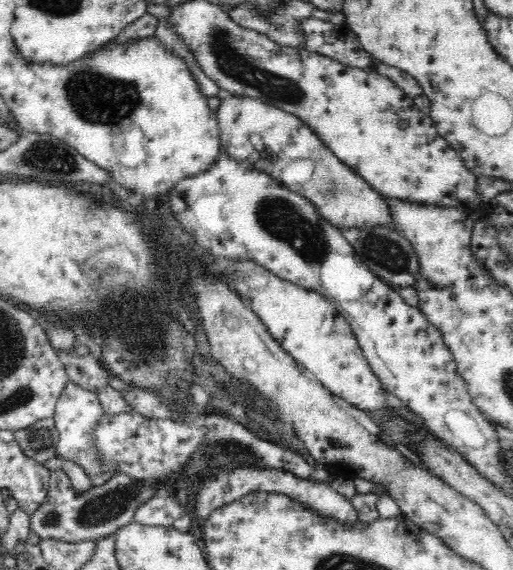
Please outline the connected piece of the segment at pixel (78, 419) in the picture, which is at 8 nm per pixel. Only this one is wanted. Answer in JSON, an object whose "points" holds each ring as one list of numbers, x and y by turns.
{"points":[[68,381,62,395,56,401,53,415,59,433,55,447,56,456,72,460,72,462,80,465,90,477,93,486,104,485,117,473,115,463,101,463,101,457,99,457,98,450,93,444,92,432,102,414,104,414,104,410,95,391,90,392,74,382]]}

